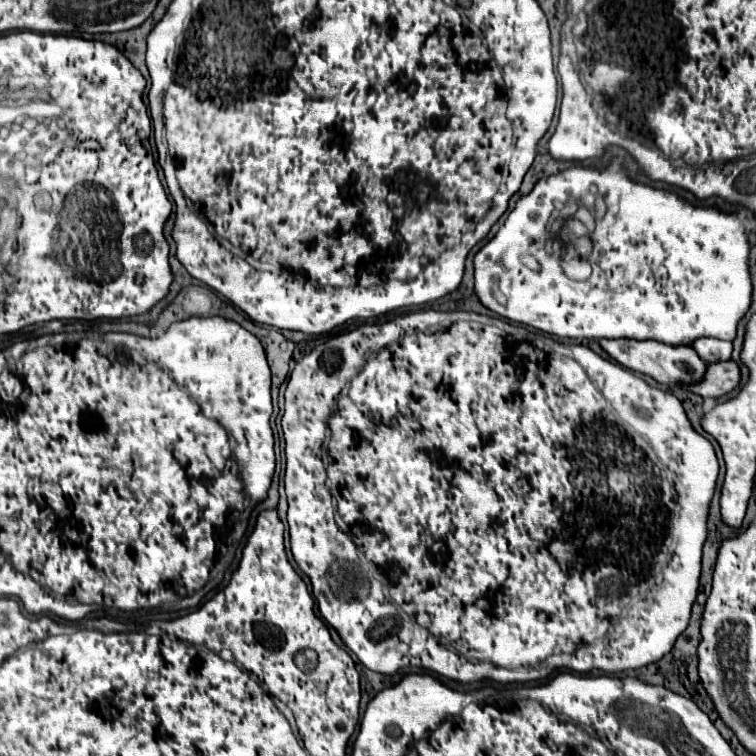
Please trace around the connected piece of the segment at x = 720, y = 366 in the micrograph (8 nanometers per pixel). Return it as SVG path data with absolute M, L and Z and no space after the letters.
M718 361L708 363L708 373L704 373L704 381L700 385L682 385L684 389L704 397L704 399L718 399L730 393L740 381L740 369L734 361Z

